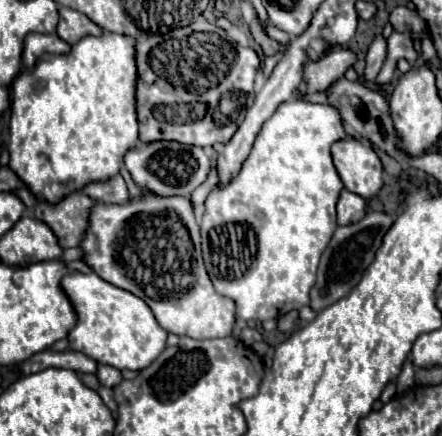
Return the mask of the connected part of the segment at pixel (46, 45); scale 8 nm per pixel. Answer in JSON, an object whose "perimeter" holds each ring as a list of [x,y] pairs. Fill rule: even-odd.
{"perimeter":[[[27,34],[23,40],[23,66],[33,68],[35,60],[47,52],[51,54],[67,54],[71,46],[63,42],[57,34]]]}

